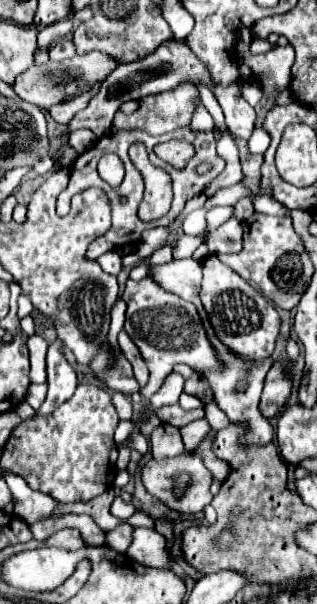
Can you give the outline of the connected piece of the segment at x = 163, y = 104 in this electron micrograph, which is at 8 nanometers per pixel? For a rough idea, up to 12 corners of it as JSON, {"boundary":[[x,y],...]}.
{"boundary":[[188,81],[115,114],[111,131],[162,135],[188,125],[198,89]]}

